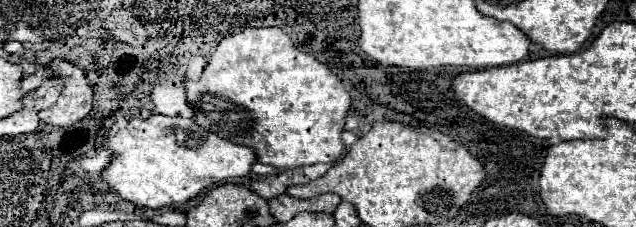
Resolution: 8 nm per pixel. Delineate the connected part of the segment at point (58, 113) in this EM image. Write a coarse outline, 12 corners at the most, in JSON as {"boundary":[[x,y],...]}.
{"boundary":[[54,60],[50,76],[66,88],[42,122],[74,126],[92,110],[86,74],[68,60]]}

